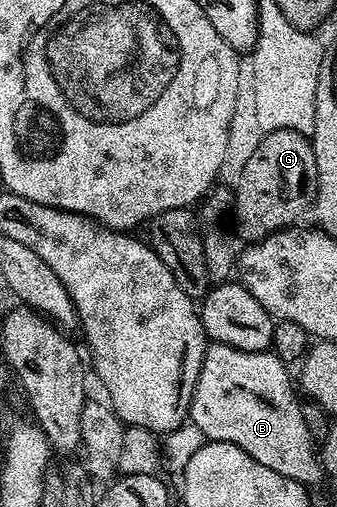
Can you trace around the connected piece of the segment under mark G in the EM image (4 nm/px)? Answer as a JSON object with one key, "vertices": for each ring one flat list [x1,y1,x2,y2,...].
{"vertices":[[283,129,266,132,259,147,249,158,235,183,233,197,233,229,245,243,261,241,279,229,288,228,318,198,317,163,312,140,295,130]]}

